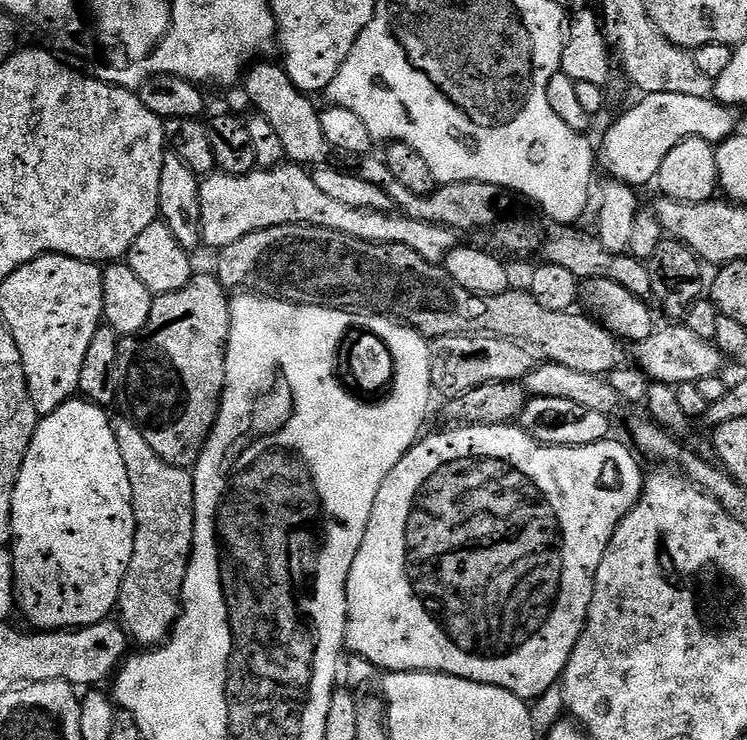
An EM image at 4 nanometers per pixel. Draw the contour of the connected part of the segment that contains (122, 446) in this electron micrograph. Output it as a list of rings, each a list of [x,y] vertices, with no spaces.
[[[127,418],[119,419],[112,420],[112,429],[114,438],[118,438],[118,451],[122,454],[122,462],[126,462],[126,474],[130,474],[136,533],[134,554],[130,558],[120,587],[118,616],[120,612],[119,619],[135,643],[137,640],[140,646],[156,646],[168,639],[170,629],[180,615],[182,607],[182,593],[188,573],[188,563],[192,561],[194,542],[194,482],[189,469],[170,466],[170,462],[158,458],[158,454],[150,450],[150,442],[142,438],[142,430],[138,430],[134,421]]]

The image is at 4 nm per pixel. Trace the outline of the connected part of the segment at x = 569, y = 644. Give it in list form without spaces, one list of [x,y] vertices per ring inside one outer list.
[[[515,423],[495,424],[494,426],[473,424],[461,427],[457,432],[460,432],[457,436],[452,432],[436,432],[433,436],[425,435],[417,440],[416,445],[402,458],[402,462],[398,462],[398,466],[394,466],[394,470],[390,470],[386,482],[382,482],[382,490],[378,490],[378,498],[374,498],[374,510],[370,514],[370,522],[366,526],[366,534],[362,538],[362,546],[354,558],[354,566],[350,566],[348,585],[346,586],[348,621],[346,622],[344,647],[349,653],[353,652],[351,654],[353,657],[367,660],[373,669],[384,668],[383,671],[385,673],[440,672],[444,676],[457,676],[463,680],[473,680],[479,684],[492,684],[496,688],[501,688],[510,694],[514,694],[519,700],[533,702],[532,700],[538,699],[539,696],[546,695],[555,684],[557,687],[561,683],[566,666],[570,662],[570,654],[574,650],[578,638],[584,633],[584,625],[588,623],[588,611],[590,610],[592,595],[594,594],[594,578],[598,574],[598,566],[602,566],[602,558],[606,554],[606,546],[610,546],[610,538],[614,538],[614,530],[620,525],[622,518],[626,518],[628,511],[640,501],[640,496],[644,492],[646,472],[645,469],[640,469],[639,462],[641,463],[641,461],[638,459],[637,453],[627,443],[625,443],[626,445],[619,444],[616,438],[594,442],[590,446],[572,448],[568,444],[539,444],[529,432],[525,432],[523,428]]]

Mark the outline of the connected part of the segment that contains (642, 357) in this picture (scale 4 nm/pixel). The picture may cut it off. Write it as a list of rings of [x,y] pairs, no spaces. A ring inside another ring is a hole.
[[[668,326],[672,328],[657,327],[655,331],[652,331],[650,336],[644,341],[638,341],[631,349],[630,356],[634,361],[635,367],[641,370],[649,379],[649,381],[657,384],[696,384],[702,378],[710,378],[711,376],[719,376],[725,370],[726,357],[720,352],[720,349],[716,347],[715,343],[710,341],[704,341],[702,338],[698,338],[694,331],[690,330],[686,326]]]

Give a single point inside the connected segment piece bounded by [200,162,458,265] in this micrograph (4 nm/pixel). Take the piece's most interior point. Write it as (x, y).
(232, 206)

